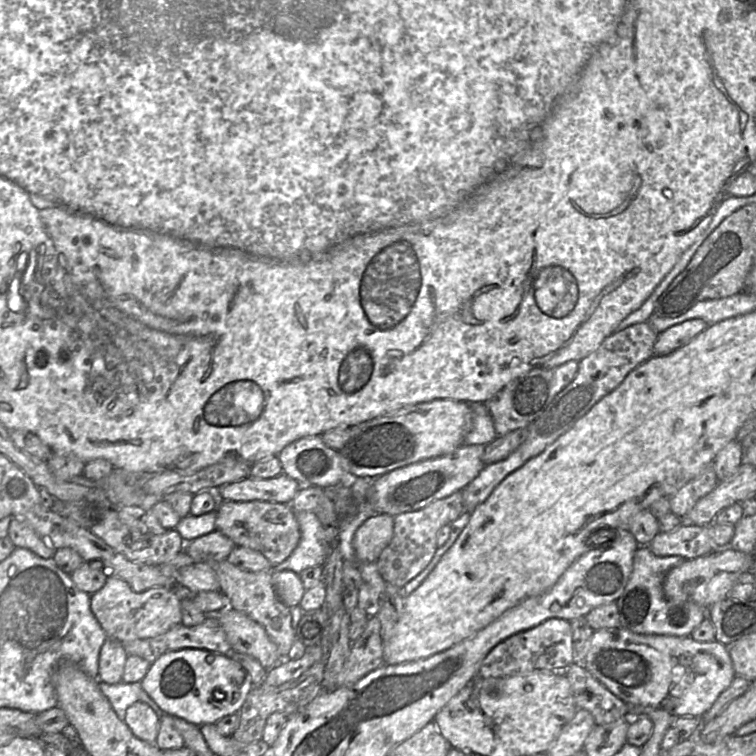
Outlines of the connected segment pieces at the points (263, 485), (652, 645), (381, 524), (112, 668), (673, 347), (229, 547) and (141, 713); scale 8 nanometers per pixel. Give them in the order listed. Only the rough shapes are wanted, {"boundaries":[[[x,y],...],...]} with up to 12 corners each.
{"boundaries":[[[284,473],[219,487],[223,500],[290,504],[300,484]],[[594,631],[583,666],[627,705],[701,718],[728,647]],[[373,513],[353,537],[355,562],[376,562],[394,517]],[[107,638],[98,662],[99,681],[122,680],[128,654]],[[691,319],[660,333],[654,356],[669,355],[708,327]],[[213,531],[186,543],[195,561],[226,559],[235,547]],[[137,701],[124,722],[139,739],[156,742],[160,717]]]}

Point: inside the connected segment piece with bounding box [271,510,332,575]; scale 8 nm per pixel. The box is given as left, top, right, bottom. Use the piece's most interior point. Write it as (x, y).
(313, 549)

